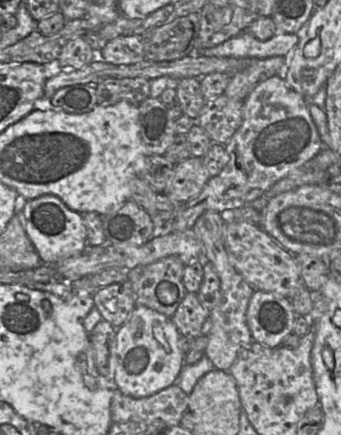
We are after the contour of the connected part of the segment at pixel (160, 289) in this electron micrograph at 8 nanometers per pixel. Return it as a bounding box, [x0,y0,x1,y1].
[128,256,187,318]

